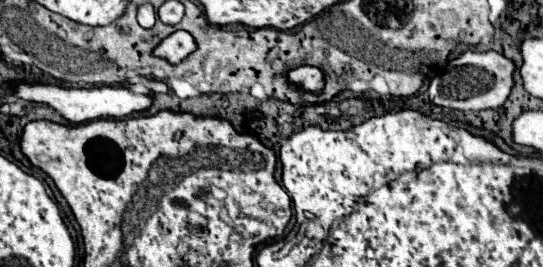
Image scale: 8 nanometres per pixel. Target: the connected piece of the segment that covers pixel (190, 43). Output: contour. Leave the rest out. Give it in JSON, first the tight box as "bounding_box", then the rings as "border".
{"bounding_box":[153,30,197,64],"border":[[[175,30],[173,34],[169,34],[167,38],[163,38],[155,48],[153,48],[153,56],[167,60],[169,64],[179,64],[183,62],[189,54],[193,54],[197,50],[197,42],[195,38],[187,32],[187,30]]]}

